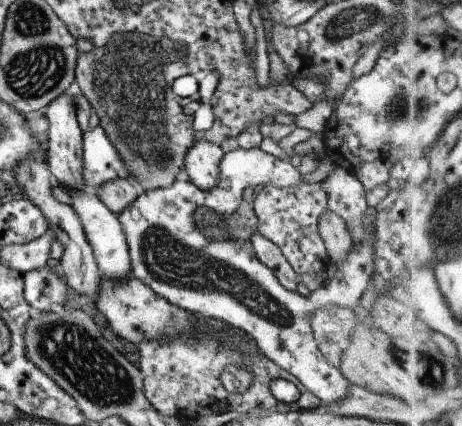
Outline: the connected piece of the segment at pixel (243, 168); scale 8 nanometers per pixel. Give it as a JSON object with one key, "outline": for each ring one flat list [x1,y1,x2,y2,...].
{"outline":[[254,147,252,149,238,148,223,154,218,164,219,182,210,190,199,190,191,181,179,181,175,179,171,186,150,191,141,191,129,206,120,210,116,215,121,230,123,231,130,260,130,272,155,294,163,297,167,302,194,313,196,316,223,321,225,326,238,329,254,341,258,352,274,362,280,369,292,374,307,389,311,391,321,402,331,404,339,402,347,392,349,383,343,378,338,368,333,367,321,355,317,349,317,342,312,335,310,320,312,314,325,305,338,305,352,309,359,304,361,294,365,292,369,280,374,271,374,228,377,211,375,206,383,200,389,187,386,184,375,186,373,190,364,190,367,207,361,216,362,235,360,243,351,245,346,258,339,261,332,279,328,279,318,288,302,296,297,291,283,288,275,275,255,256,250,240,217,240,204,237,195,227,193,222,194,212,198,207,205,207,216,215,230,215,242,202,241,192,247,186,256,189,265,185,276,187,295,186,301,182,297,168,289,161,273,157]]}

